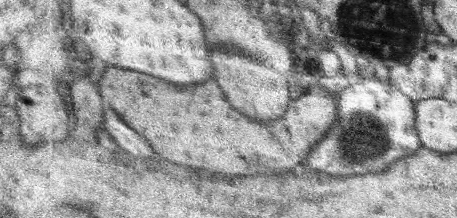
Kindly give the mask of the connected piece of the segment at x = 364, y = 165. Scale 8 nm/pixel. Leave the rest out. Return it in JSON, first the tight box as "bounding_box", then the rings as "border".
{"bounding_box":[302,77,424,175],"border":[[[363,77],[358,83],[352,83],[345,91],[339,92],[339,97],[340,121],[323,141],[315,145],[310,159],[302,167],[327,171],[331,175],[367,175],[385,171],[397,161],[414,156],[423,148],[424,143],[418,130],[417,102],[389,81]]]}

